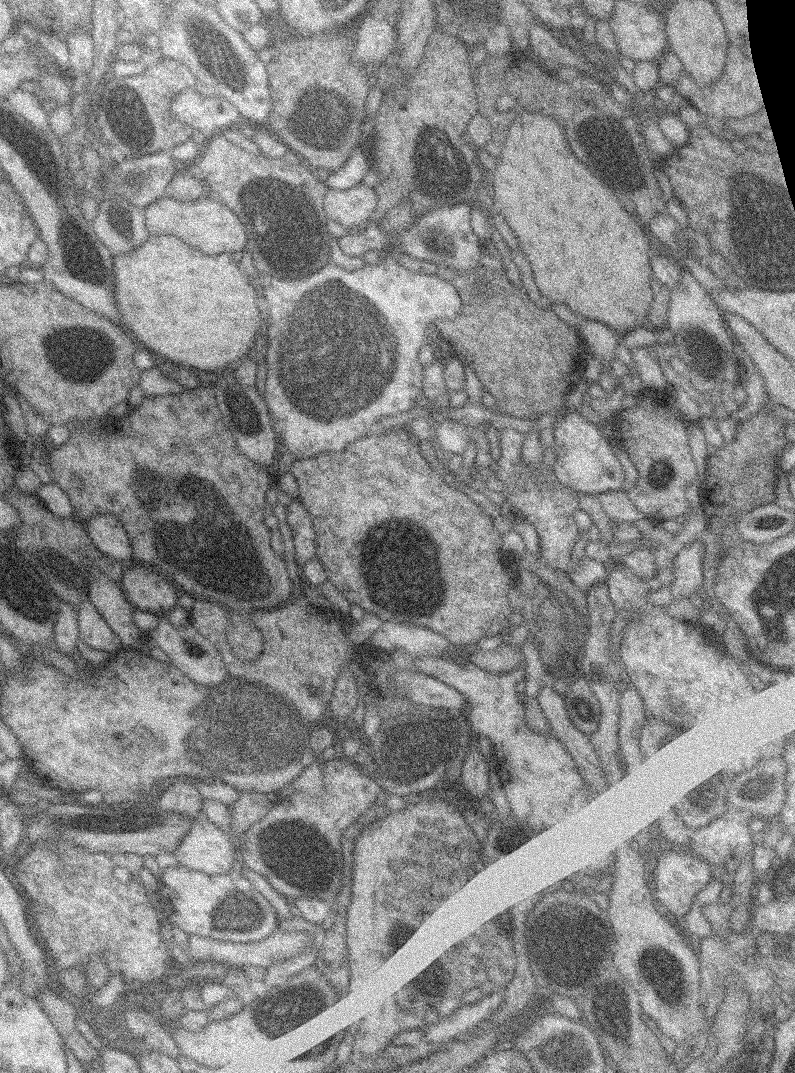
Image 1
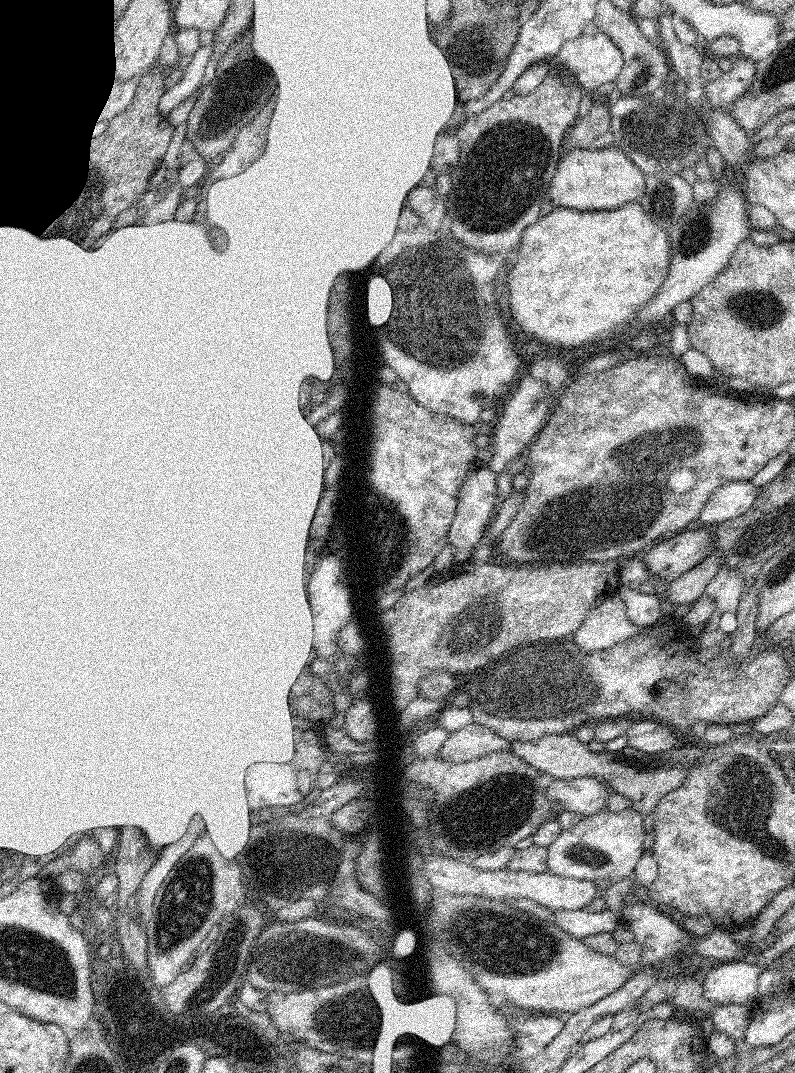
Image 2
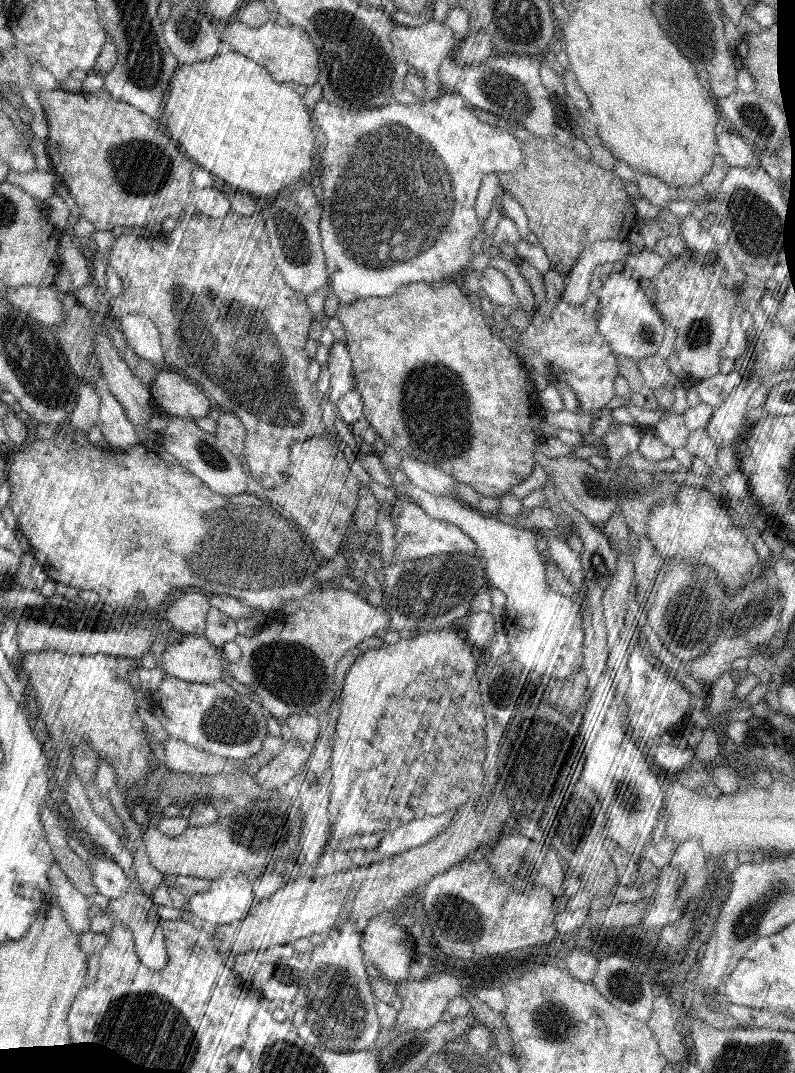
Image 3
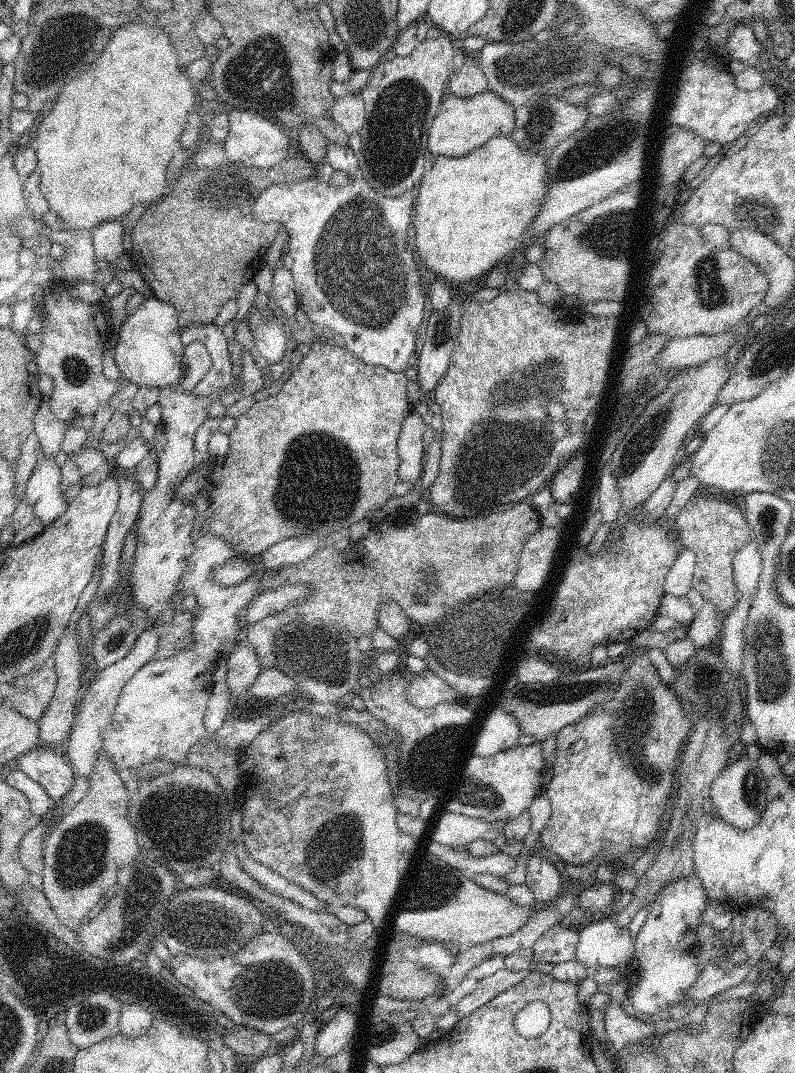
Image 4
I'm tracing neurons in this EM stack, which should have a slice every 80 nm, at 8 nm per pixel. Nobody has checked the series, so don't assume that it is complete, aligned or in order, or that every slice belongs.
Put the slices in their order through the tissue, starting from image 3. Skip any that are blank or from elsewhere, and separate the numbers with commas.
3, 1, 4, 2

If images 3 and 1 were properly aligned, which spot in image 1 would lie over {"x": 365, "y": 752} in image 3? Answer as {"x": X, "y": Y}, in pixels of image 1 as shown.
{"x": 377, "y": 925}

